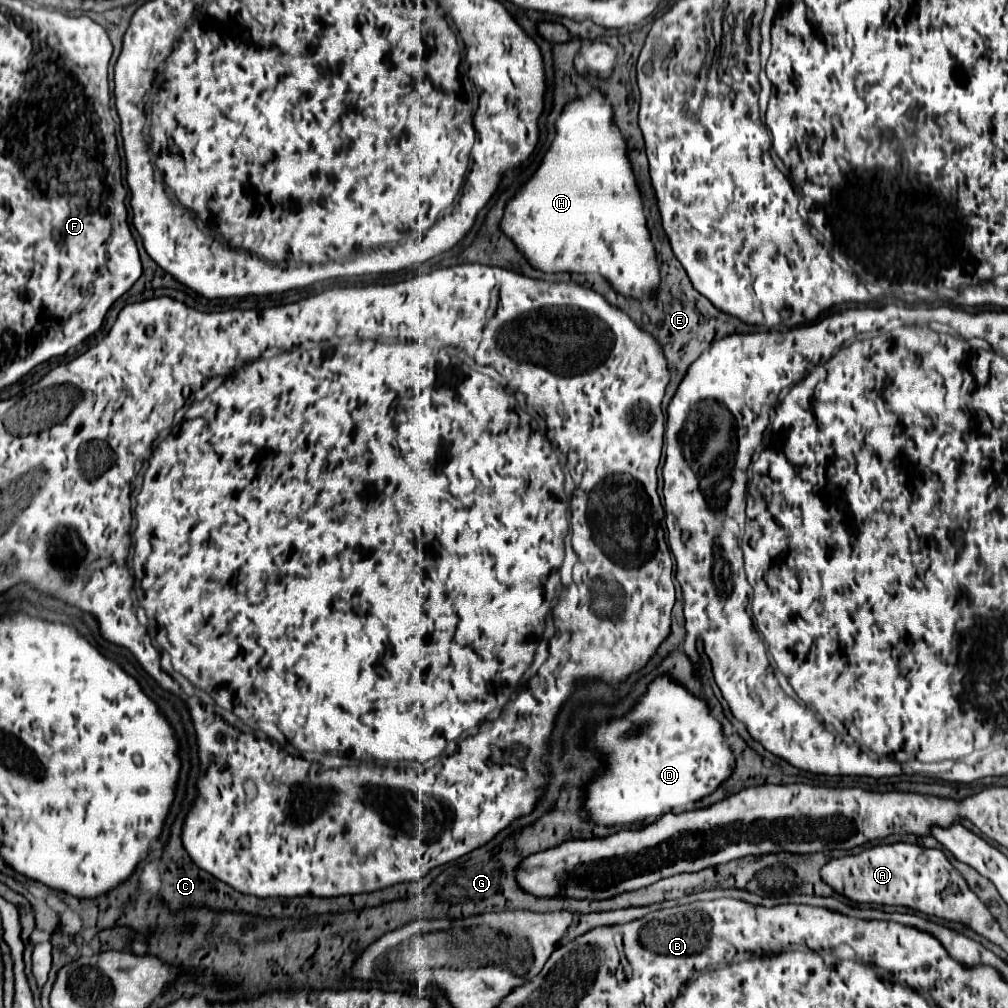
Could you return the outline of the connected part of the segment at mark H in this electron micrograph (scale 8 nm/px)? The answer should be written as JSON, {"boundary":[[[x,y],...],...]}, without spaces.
{"boundary":[[[591,91],[587,93],[587,97],[583,99],[577,99],[577,101],[571,101],[567,103],[567,107],[563,109],[563,113],[559,115],[557,119],[557,135],[555,135],[555,141],[551,145],[551,149],[545,153],[539,169],[535,171],[535,175],[521,187],[521,191],[507,203],[507,209],[505,209],[505,215],[501,219],[501,229],[507,237],[513,239],[513,243],[519,247],[519,251],[529,259],[529,263],[543,271],[543,273],[559,273],[559,271],[567,271],[567,273],[599,273],[603,275],[607,281],[611,281],[611,285],[621,293],[621,295],[627,295],[627,297],[637,297],[637,299],[643,299],[643,297],[649,297],[651,291],[657,287],[659,283],[659,267],[657,267],[657,261],[655,261],[655,249],[653,249],[653,243],[651,243],[651,237],[649,237],[649,231],[647,231],[647,225],[645,225],[645,215],[643,215],[643,205],[641,205],[641,193],[637,189],[637,183],[635,183],[635,177],[631,173],[631,163],[627,159],[627,145],[625,145],[625,137],[621,135],[621,131],[613,125],[613,109],[611,105],[607,103],[607,99],[603,95],[599,95],[599,91]]]}

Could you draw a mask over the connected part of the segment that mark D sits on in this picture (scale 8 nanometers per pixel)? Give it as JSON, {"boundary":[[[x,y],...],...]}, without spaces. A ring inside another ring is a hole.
{"boundary":[[[669,675],[655,679],[649,685],[647,695],[641,697],[637,707],[623,719],[611,721],[609,725],[597,725],[593,729],[591,747],[599,749],[607,761],[607,769],[597,777],[585,793],[583,813],[585,819],[595,825],[621,825],[641,819],[659,819],[669,811],[679,811],[687,803],[699,801],[713,793],[729,775],[733,765],[733,753],[721,733],[721,723],[713,719],[707,705],[685,691]]]}

